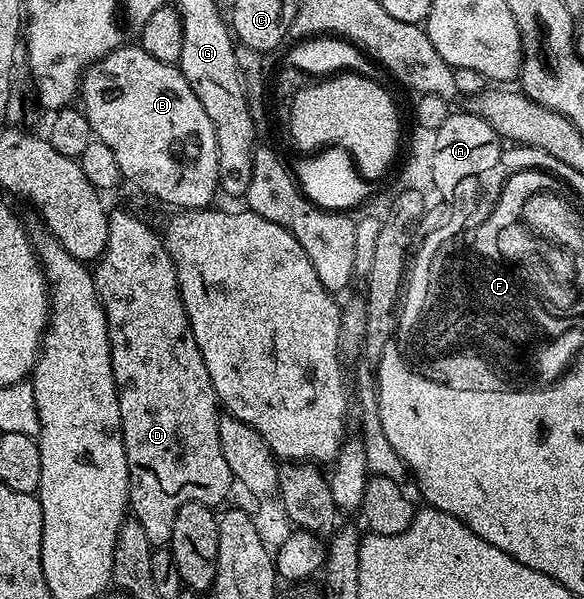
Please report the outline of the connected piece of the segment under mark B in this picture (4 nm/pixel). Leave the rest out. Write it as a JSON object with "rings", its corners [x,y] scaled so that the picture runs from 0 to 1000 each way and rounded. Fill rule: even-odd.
{"rings":[[[238,77],[199,80],[195,87],[183,90],[175,100],[159,102],[146,115],[146,124],[139,129],[135,174],[146,189],[149,204],[156,204],[161,229],[178,237],[180,242],[190,244],[190,250],[197,250],[197,265],[204,269],[209,295],[216,302],[223,301],[238,319],[250,321],[252,326],[264,327],[265,332],[277,334],[283,341],[291,341],[296,351],[356,347],[366,339],[365,332],[375,327],[375,257],[368,237],[368,210],[361,210],[361,197],[354,197],[354,184],[341,177],[341,164],[334,164],[334,150],[327,150],[308,112],[272,104],[272,97],[259,97],[259,90],[252,90]]]}

